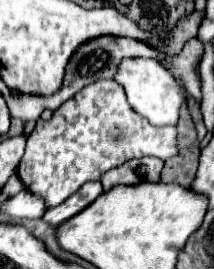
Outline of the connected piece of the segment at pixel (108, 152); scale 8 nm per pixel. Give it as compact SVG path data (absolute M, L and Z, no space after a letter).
M96 81L56 109L50 121L36 121L16 173L28 191L42 195L48 207L56 207L86 181L98 181L102 173L122 165L126 159L146 155L160 159L176 155L176 129L150 125L130 109L120 85Z

